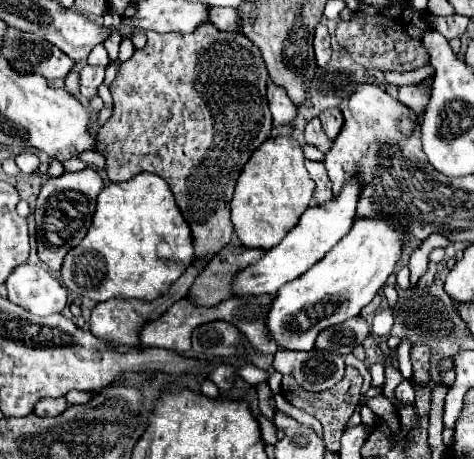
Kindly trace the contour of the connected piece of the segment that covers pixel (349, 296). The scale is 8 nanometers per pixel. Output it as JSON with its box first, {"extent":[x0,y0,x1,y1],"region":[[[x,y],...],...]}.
{"extent":[267,215,407,351],"region":[[[383,215],[357,217],[351,231],[319,263],[315,263],[305,275],[283,285],[281,293],[277,291],[277,299],[267,317],[267,329],[273,339],[285,349],[311,351],[321,329],[359,315],[395,271],[395,265],[401,259],[407,227],[405,219]]]}

